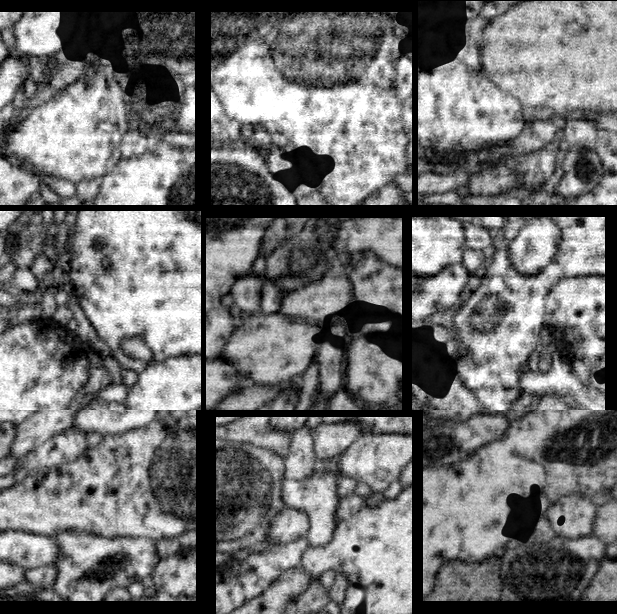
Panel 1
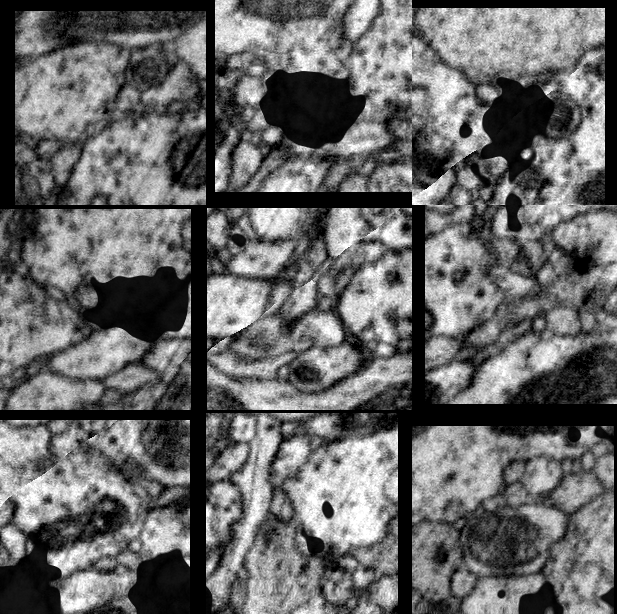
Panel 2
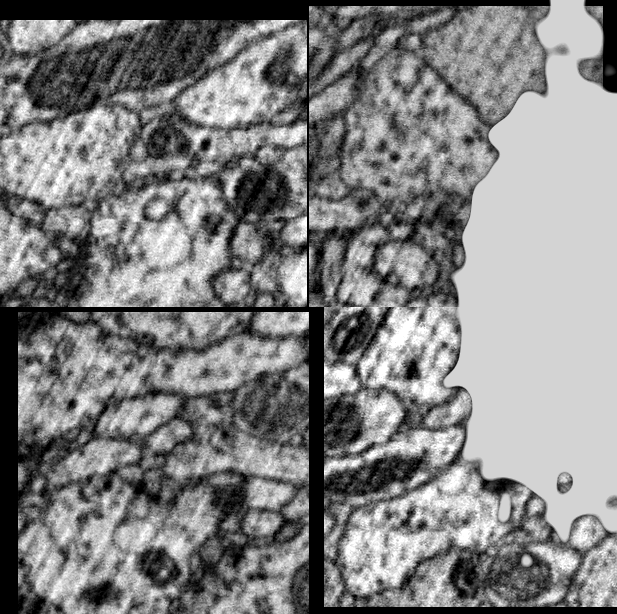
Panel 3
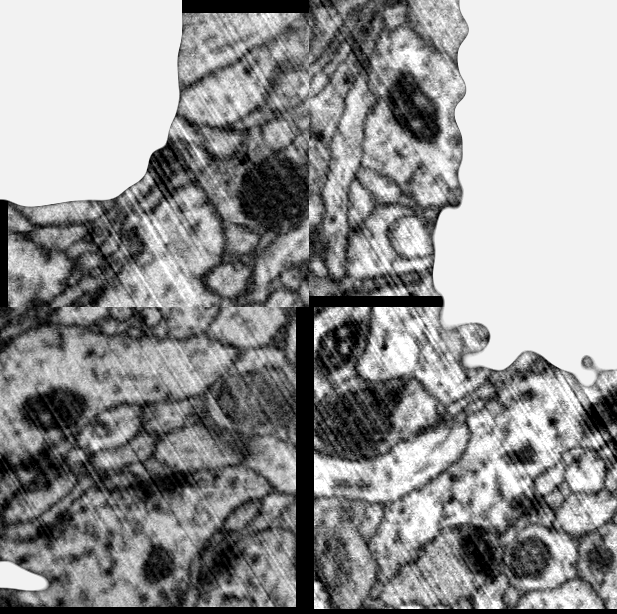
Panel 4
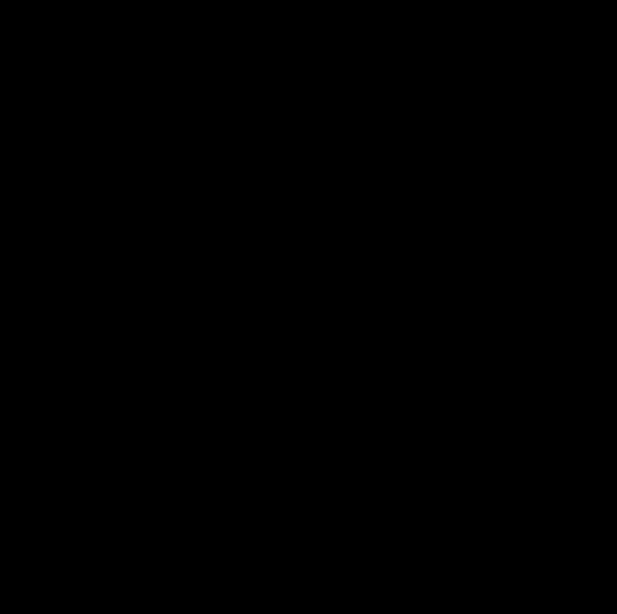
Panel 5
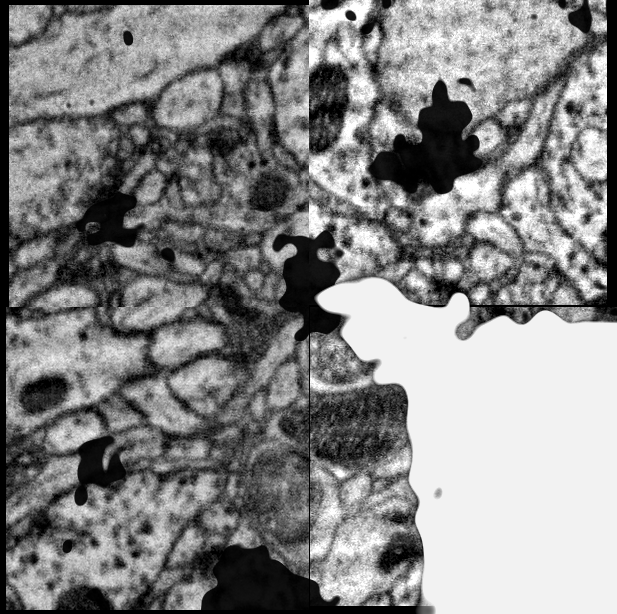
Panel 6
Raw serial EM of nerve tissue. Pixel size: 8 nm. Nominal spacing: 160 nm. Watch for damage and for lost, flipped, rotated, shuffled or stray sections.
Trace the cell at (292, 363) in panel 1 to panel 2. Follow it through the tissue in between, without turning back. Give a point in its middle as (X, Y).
(229, 305)

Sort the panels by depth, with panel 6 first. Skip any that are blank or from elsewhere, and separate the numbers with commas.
6, 4, 3, 2, 1

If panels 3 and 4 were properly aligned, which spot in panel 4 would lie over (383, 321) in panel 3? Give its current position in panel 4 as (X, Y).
(390, 315)

